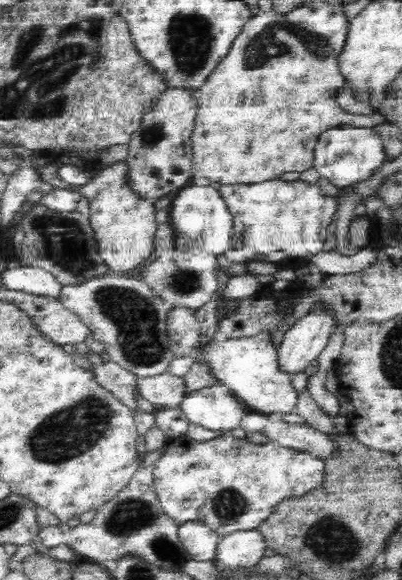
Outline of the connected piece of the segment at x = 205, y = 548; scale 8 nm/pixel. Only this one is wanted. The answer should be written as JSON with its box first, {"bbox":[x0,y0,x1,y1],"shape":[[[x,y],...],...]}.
{"bbox":[179,521,219,562],"shape":[[[198,521],[185,522],[179,525],[179,539],[189,554],[189,558],[199,562],[215,561],[219,535],[206,524]]]}

